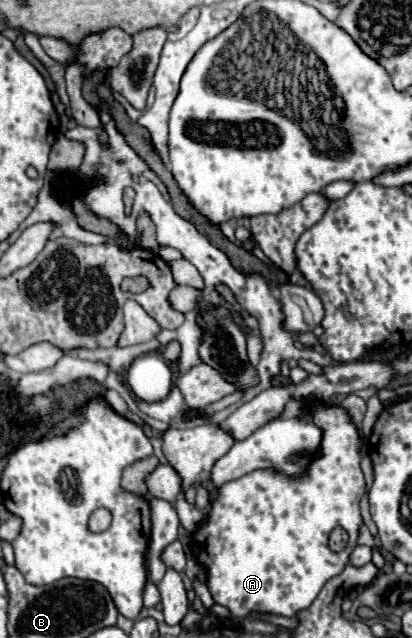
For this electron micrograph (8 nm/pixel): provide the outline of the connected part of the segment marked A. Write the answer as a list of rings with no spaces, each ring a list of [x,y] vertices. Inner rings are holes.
[[[316,403],[314,421],[324,431],[322,449],[302,477],[290,479],[282,473],[264,469],[224,483],[218,501],[212,505],[210,517],[204,527],[194,533],[194,553],[208,569],[208,589],[212,599],[228,607],[234,617],[246,617],[250,611],[294,617],[298,611],[310,607],[322,585],[348,565],[348,555],[356,547],[358,527],[362,523],[360,499],[366,491],[360,469],[364,457],[362,441],[350,415],[340,407]],[[338,525],[348,533],[348,545],[340,553],[328,549],[328,535]]]

